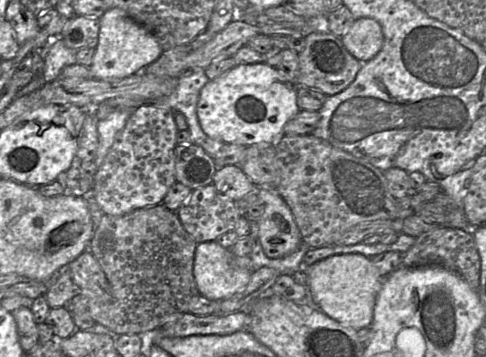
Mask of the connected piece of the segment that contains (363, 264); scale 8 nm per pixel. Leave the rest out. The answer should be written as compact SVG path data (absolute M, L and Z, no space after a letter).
M359 253L333 255L306 269L309 276L308 288L317 308L342 325L357 331L372 324L383 277L370 258Z

